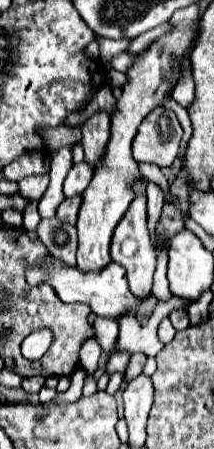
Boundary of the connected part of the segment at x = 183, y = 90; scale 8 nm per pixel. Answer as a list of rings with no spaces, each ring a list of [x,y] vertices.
[[[188,58],[185,59],[184,69],[179,83],[175,85],[175,89],[173,89],[171,95],[173,95],[173,99],[175,99],[177,103],[181,103],[183,107],[187,107],[187,105],[191,103],[191,99],[193,99],[193,75],[191,72],[190,60]]]

